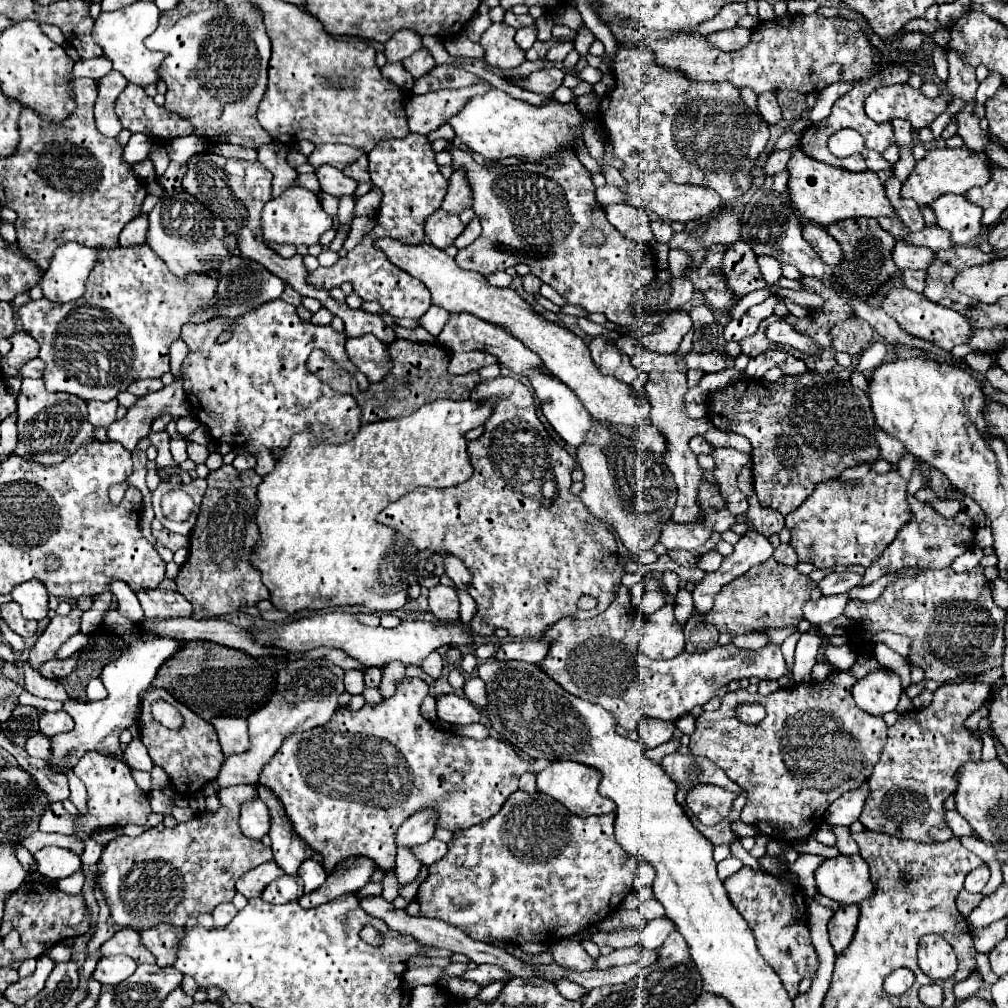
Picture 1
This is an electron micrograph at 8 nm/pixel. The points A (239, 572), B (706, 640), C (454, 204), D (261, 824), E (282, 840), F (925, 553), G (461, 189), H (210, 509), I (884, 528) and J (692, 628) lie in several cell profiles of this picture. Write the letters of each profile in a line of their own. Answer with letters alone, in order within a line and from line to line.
A H
B J
C G
D
E
F
I

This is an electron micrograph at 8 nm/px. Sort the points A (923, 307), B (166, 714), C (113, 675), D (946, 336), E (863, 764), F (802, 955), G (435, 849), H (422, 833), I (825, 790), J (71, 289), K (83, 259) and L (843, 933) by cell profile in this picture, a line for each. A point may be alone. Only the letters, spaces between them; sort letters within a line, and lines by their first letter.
A D
B
C
E I
F
G
H
J K
L

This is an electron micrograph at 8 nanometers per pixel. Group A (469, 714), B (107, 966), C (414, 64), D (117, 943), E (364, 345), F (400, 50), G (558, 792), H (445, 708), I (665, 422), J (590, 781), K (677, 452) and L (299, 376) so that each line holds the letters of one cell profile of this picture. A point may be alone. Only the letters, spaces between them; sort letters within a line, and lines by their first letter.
A H
B
C
D
E
F
G J
I K
L

